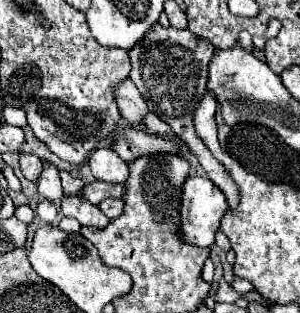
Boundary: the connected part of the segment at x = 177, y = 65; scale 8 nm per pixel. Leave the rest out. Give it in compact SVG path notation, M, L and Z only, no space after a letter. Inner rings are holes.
M156 24L146 34L146 40L142 40L142 44L138 44L138 48L132 48L128 54L132 60L130 78L136 84L142 98L146 100L148 108L158 118L162 118L166 124L170 124L174 134L190 146L190 150L196 154L200 166L206 170L208 178L218 188L222 188L228 204L232 204L232 206L238 204L236 184L230 180L230 176L226 176L226 170L222 168L222 164L218 160L214 160L212 152L208 152L206 144L198 138L194 124L192 124L194 110L198 108L198 102L206 94L206 68L214 54L214 46L208 40L194 36L188 30L162 28L160 24Z

